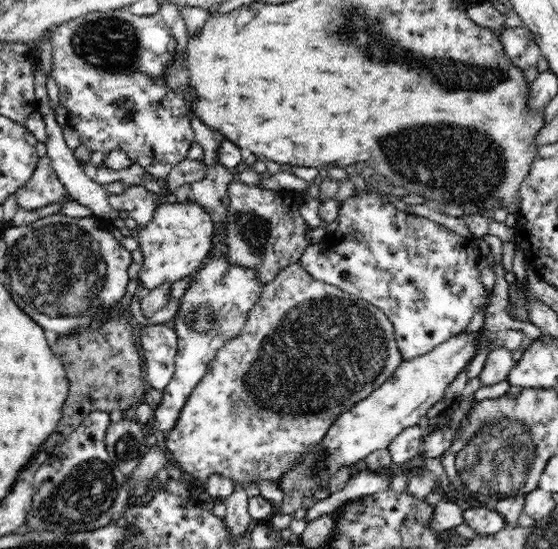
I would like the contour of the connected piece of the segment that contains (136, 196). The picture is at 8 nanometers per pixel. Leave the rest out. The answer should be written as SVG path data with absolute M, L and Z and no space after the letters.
M130 186L121 194L108 195L108 201L115 214L120 211L128 211L129 217L137 221L137 225L144 227L152 219L157 206L162 202L154 192L148 191L144 186Z

